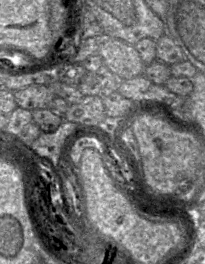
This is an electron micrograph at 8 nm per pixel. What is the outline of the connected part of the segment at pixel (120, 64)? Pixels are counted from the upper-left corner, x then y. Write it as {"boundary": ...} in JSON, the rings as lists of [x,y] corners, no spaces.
{"boundary":[[[104,36],[99,41],[98,54],[103,64],[120,80],[142,75],[145,64],[134,45],[119,38]]]}

